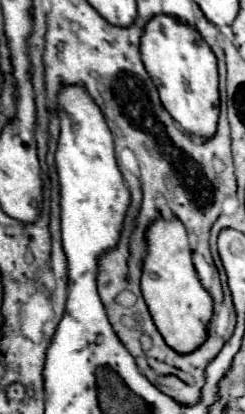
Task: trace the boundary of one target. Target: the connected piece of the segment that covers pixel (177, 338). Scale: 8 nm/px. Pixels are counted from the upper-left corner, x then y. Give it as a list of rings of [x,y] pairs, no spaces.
[[[159,218],[147,230],[147,256],[143,262],[141,292],[153,316],[153,322],[177,354],[191,354],[207,340],[207,326],[213,318],[213,300],[201,286],[195,266],[191,262],[191,248],[183,224],[173,218],[171,222]]]

